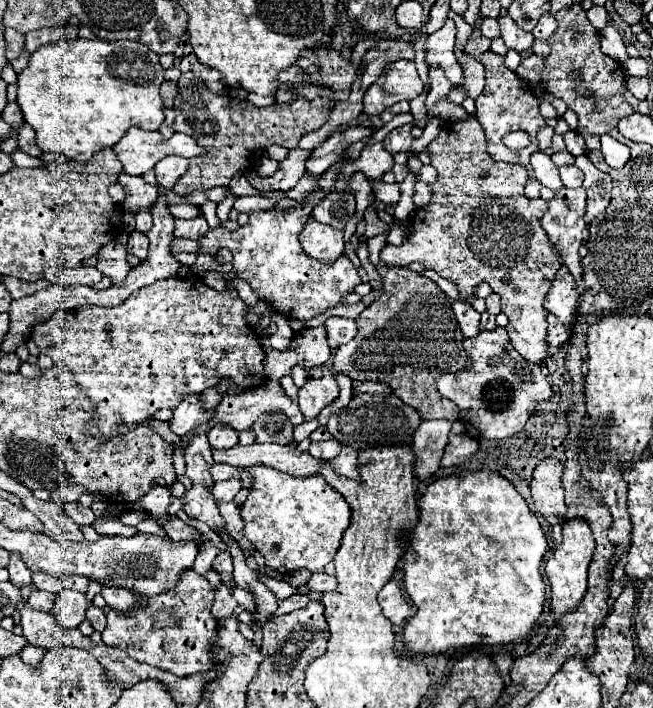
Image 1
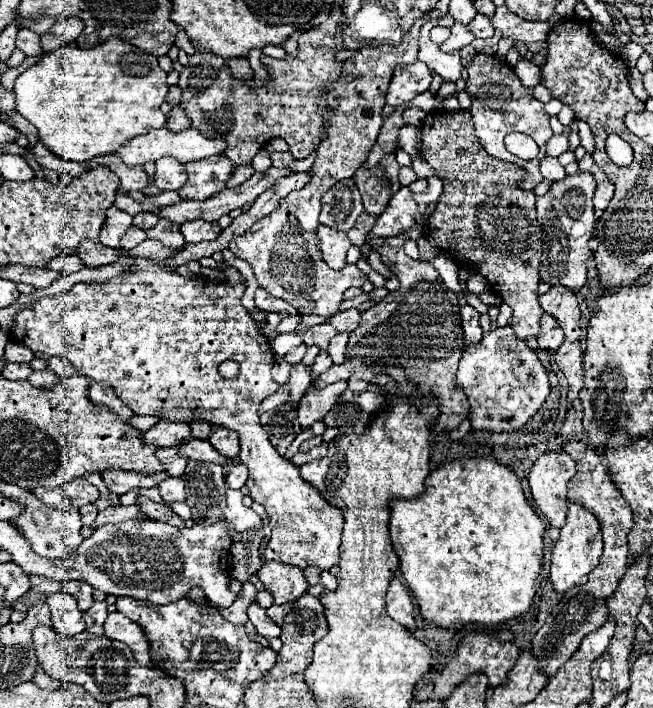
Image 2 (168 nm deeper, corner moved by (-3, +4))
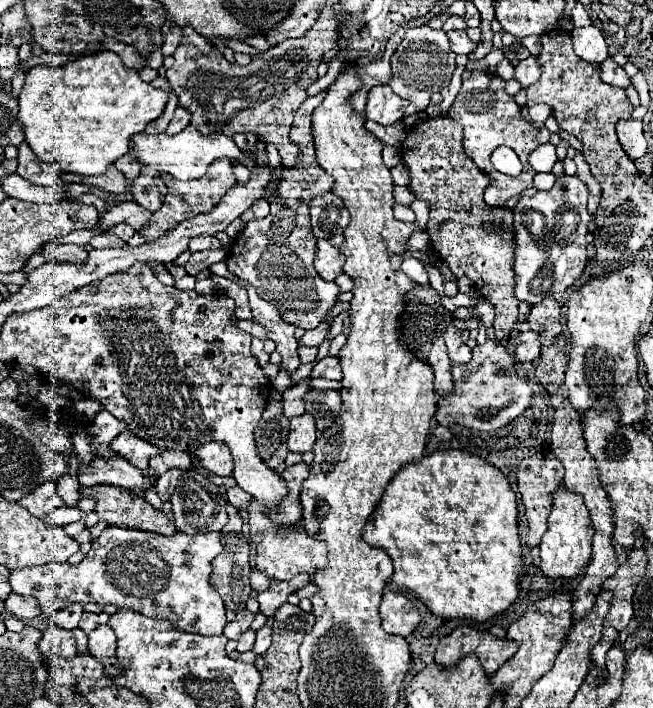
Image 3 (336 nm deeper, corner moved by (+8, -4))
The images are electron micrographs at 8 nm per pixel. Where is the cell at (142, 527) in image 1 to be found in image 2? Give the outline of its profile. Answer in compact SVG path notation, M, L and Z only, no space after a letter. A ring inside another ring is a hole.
M112 506L106 510L98 512L96 522L106 524L106 522L126 522L126 520L144 520L146 516L140 514L140 506Z

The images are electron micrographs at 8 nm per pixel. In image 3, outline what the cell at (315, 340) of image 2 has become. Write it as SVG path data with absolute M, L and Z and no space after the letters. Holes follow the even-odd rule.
M323 320L317 328L307 330L305 336L299 340L299 344L305 344L305 346L321 346L321 342L323 342L325 336L327 336L327 332L329 332L329 322Z

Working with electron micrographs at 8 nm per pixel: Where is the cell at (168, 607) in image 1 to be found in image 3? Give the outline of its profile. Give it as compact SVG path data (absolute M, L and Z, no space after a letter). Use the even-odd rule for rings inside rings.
M97 626L91 634L89 634L89 652L91 656L95 656L97 660L105 658L109 664L103 664L105 674L113 674L117 672L117 660L115 660L115 650L117 650L117 640L113 636L113 630L109 626Z

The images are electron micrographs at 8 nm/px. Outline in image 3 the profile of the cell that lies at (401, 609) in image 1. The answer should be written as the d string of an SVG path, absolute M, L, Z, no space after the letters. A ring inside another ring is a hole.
M391 590L383 594L379 612L383 620L383 630L405 638L417 628L421 620L415 604L409 598L405 598L401 592L391 592Z

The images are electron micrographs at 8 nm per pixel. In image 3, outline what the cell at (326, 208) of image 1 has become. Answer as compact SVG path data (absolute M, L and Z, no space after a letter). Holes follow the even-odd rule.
M333 192L315 196L309 202L309 214L311 214L311 226L315 238L329 240L337 234L343 234L343 230L349 224L347 208L343 206L343 200Z

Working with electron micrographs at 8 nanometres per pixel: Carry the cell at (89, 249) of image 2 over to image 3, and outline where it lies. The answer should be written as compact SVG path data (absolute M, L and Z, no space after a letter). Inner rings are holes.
M47 242L43 246L43 256L47 262L73 262L81 264L87 260L87 252L77 244L59 244L59 242Z

